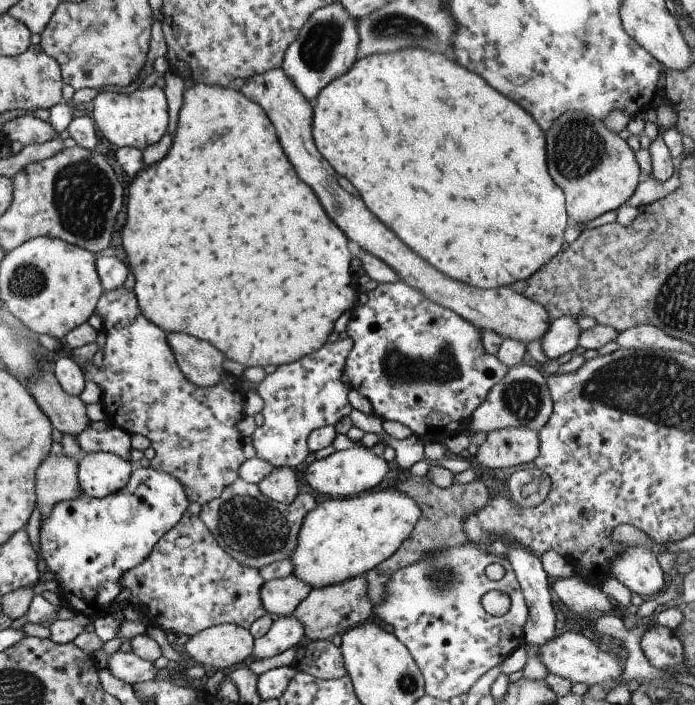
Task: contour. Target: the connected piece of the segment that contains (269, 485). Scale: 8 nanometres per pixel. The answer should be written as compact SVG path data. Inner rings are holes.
M275 467L257 484L258 489L271 500L287 504L297 494L295 473L287 467Z

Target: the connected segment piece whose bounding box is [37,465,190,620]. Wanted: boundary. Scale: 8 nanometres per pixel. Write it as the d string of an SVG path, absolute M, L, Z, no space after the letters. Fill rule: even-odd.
M138 465L131 471L128 481L118 490L104 497L80 497L56 502L49 514L40 522L38 531L38 557L58 583L58 597L75 614L95 620L109 611L111 602L119 594L122 574L136 567L151 552L155 543L179 522L189 506L186 493L179 481L170 474Z

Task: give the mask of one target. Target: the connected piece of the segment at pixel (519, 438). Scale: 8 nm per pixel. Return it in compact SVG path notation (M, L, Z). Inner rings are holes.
M507 427L486 434L474 457L485 468L511 468L537 456L538 433L527 427Z

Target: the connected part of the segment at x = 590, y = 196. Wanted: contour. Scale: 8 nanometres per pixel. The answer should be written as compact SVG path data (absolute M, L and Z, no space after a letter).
M565 111L560 114L545 131L547 142L547 170L553 182L564 194L564 207L572 223L586 223L608 210L615 210L635 192L639 180L640 168L635 160L634 152L623 139L609 131L603 121L583 111Z

